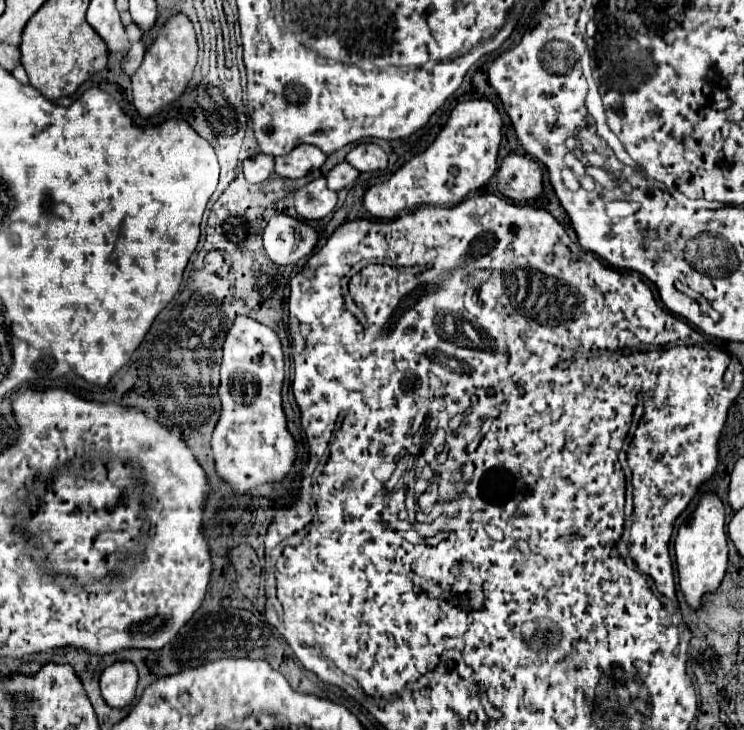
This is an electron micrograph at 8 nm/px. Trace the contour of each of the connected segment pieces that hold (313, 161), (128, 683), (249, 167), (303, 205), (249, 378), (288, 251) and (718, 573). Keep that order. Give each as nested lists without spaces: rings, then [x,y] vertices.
[[[310,144],[296,146],[290,154],[276,158],[276,174],[284,178],[302,178],[312,170],[318,170],[326,162],[326,154]]]
[[[118,660],[104,668],[100,676],[102,698],[112,708],[124,708],[134,700],[138,670],[130,660]]]
[[[256,154],[252,158],[246,158],[242,162],[242,168],[244,168],[244,178],[252,184],[258,184],[258,182],[264,182],[270,172],[274,170],[274,156],[266,156],[266,154]]]
[[[324,178],[312,180],[310,184],[296,190],[294,198],[296,198],[296,212],[304,220],[320,220],[320,218],[324,218],[326,214],[330,214],[334,210],[336,200],[338,200],[336,192],[328,190]]]
[[[238,316],[232,324],[226,342],[224,342],[224,356],[220,364],[220,388],[218,396],[222,402],[222,414],[212,434],[212,454],[216,474],[222,482],[226,482],[234,496],[246,494],[250,488],[262,484],[280,484],[290,474],[296,462],[298,442],[290,434],[286,424],[286,414],[282,408],[282,380],[284,380],[284,356],[280,338],[264,324],[248,318]]]
[[[278,214],[270,218],[268,226],[264,228],[264,250],[276,264],[296,264],[300,258],[310,256],[314,252],[316,242],[318,242],[318,234],[312,226],[308,226],[304,220],[286,214]]]
[[[706,492],[700,496],[692,518],[678,528],[678,536],[674,540],[674,552],[676,552],[676,564],[678,564],[678,580],[680,590],[686,596],[686,602],[692,608],[700,606],[700,600],[706,592],[714,592],[726,572],[728,566],[728,536],[724,530],[726,522],[726,510],[718,494]]]

